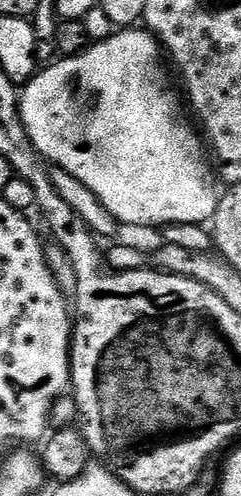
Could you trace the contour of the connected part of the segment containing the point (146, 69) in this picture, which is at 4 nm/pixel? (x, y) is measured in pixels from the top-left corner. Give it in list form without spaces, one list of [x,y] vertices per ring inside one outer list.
[[[134,26],[114,31],[113,35],[107,39],[90,43],[88,46],[90,48],[86,52],[79,53],[78,56],[69,56],[66,60],[58,59],[56,62],[42,67],[37,75],[24,85],[23,91],[20,93],[21,117],[25,123],[27,134],[37,151],[45,157],[46,161],[67,170],[67,174],[75,174],[75,178],[79,178],[79,182],[83,182],[83,186],[87,186],[87,190],[91,190],[91,194],[95,194],[95,198],[99,198],[99,202],[103,202],[103,206],[107,206],[110,214],[117,219],[118,225],[161,228],[166,224],[205,224],[212,221],[219,199],[218,181],[215,179],[214,169],[213,172],[209,169],[209,160],[205,157],[206,145],[203,143],[198,129],[196,127],[193,129],[189,125],[189,120],[185,117],[184,110],[181,109],[181,100],[177,97],[172,82],[169,81],[169,72],[161,65],[161,56],[163,60],[161,41],[144,27]]]

